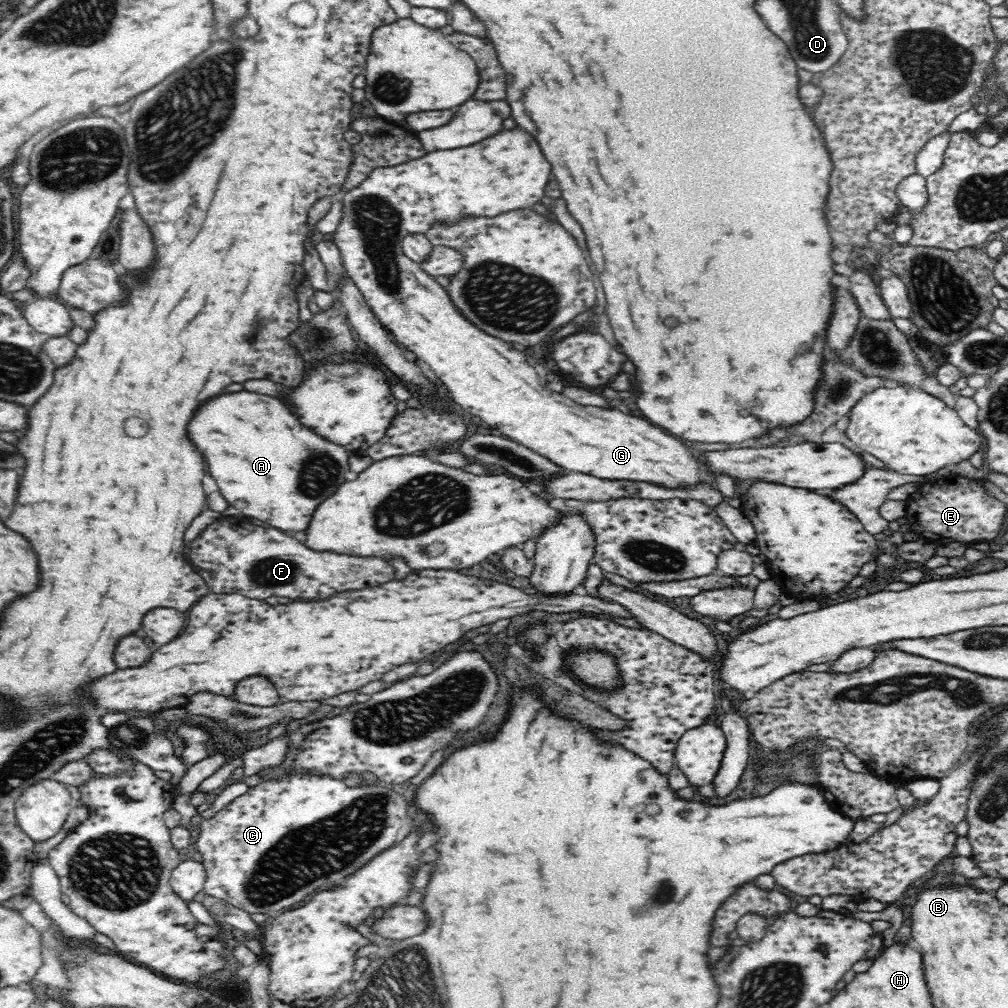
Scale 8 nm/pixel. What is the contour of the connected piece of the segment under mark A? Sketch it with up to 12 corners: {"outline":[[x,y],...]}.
{"outline":[[246,389],[187,429],[246,521],[304,532],[348,454]]}

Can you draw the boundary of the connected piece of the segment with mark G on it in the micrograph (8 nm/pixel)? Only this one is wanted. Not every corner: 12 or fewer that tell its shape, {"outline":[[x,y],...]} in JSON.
{"outline":[[520,128],[338,198],[345,274],[470,414],[573,473],[704,482],[658,426],[582,406],[472,326],[401,240],[544,196]]}

